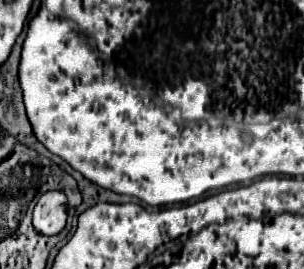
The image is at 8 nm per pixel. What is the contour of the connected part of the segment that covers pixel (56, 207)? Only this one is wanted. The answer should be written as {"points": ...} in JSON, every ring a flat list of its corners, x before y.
{"points":[[47,192,33,210,33,228,41,236,55,236,67,224,67,198,63,192]]}

